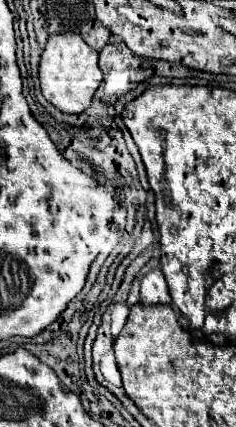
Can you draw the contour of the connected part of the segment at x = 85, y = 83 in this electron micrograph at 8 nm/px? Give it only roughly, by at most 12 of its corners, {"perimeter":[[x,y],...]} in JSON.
{"perimeter":[[75,33],[51,35],[39,63],[45,99],[83,113],[103,79]]}

